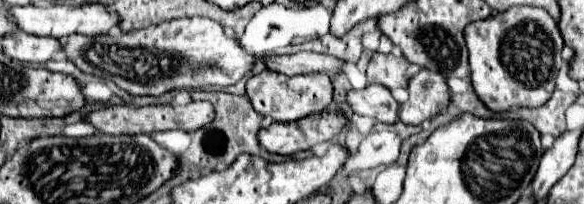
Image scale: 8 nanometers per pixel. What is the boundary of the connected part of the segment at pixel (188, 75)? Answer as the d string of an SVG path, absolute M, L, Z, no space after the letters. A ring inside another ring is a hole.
M184 17L184 19L172 19L164 21L160 25L144 27L138 31L124 33L122 37L104 35L98 39L90 39L86 35L72 35L64 43L64 53L86 73L94 73L102 79L114 81L120 89L128 91L130 95L154 95L160 97L162 91L158 89L196 89L204 85L234 85L240 81L248 71L252 71L256 57L248 53L234 37L226 35L224 27L212 19L206 17Z

